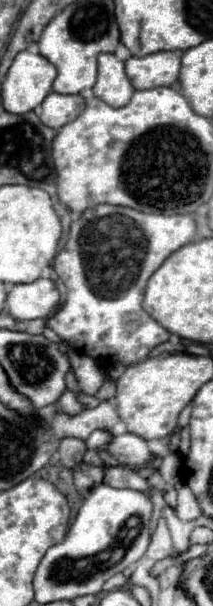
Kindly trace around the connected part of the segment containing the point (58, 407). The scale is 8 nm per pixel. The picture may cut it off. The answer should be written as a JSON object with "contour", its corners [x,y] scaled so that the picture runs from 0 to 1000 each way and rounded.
{"contour":[[[310,644],[263,667],[254,667],[244,677],[254,677],[254,680],[310,680],[310,683],[366,683],[366,680],[394,677],[394,667],[366,663],[366,657],[347,653],[347,647]]]}

